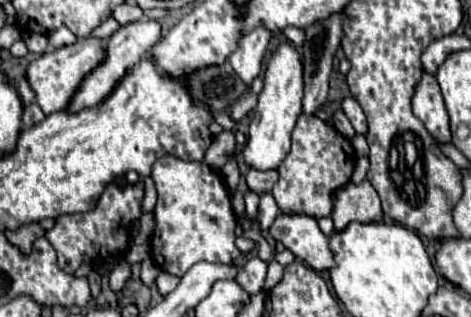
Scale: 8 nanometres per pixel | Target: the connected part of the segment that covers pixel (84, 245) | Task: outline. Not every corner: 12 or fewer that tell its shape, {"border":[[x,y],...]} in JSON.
{"border":[[110,183],[96,209],[62,215],[46,239],[58,265],[112,261],[130,245],[144,185]]}

